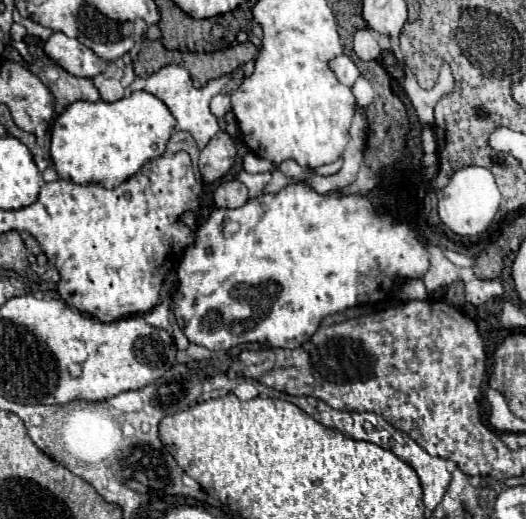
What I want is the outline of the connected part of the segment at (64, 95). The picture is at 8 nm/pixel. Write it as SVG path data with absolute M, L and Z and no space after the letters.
M60 70L58 80L50 82L50 90L56 98L56 114L60 114L68 104L72 104L76 100L90 100L90 102L100 100L100 94L98 94L96 86L92 84L92 80L76 78L76 76L68 74L66 70Z

